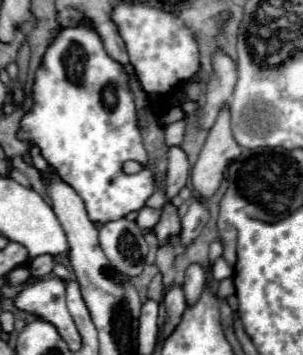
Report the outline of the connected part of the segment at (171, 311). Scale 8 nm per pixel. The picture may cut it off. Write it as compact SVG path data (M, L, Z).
M170 287L170 291L166 293L166 299L164 299L164 305L166 305L164 335L168 337L178 327L178 321L180 321L184 309L186 309L186 301L184 301L182 287Z

